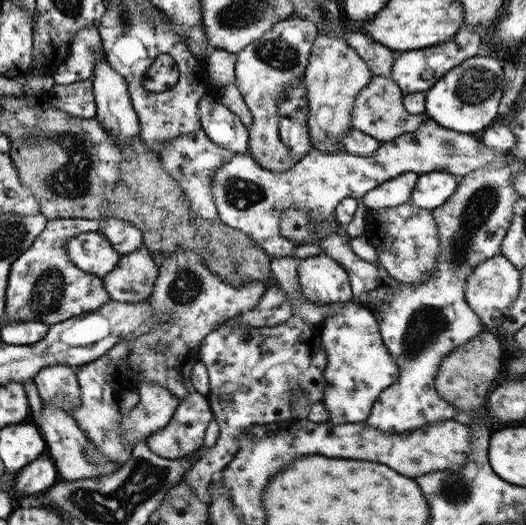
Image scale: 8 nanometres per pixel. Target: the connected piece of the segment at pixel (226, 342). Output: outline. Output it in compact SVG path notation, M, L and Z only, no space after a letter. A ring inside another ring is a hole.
M295 316L274 326L225 324L208 333L208 337L200 345L200 358L208 371L210 390L206 398L216 423L220 424L220 434L215 445L206 449L205 455L197 463L187 466L184 480L209 505L212 496L209 494L209 485L212 484L215 475L221 474L222 470L236 457L239 448L238 437L254 425L282 423L287 419L293 419L290 403L299 390L306 393L309 407L314 403L322 403L324 387L327 386L323 379L327 358L321 345L320 322L305 323Z

